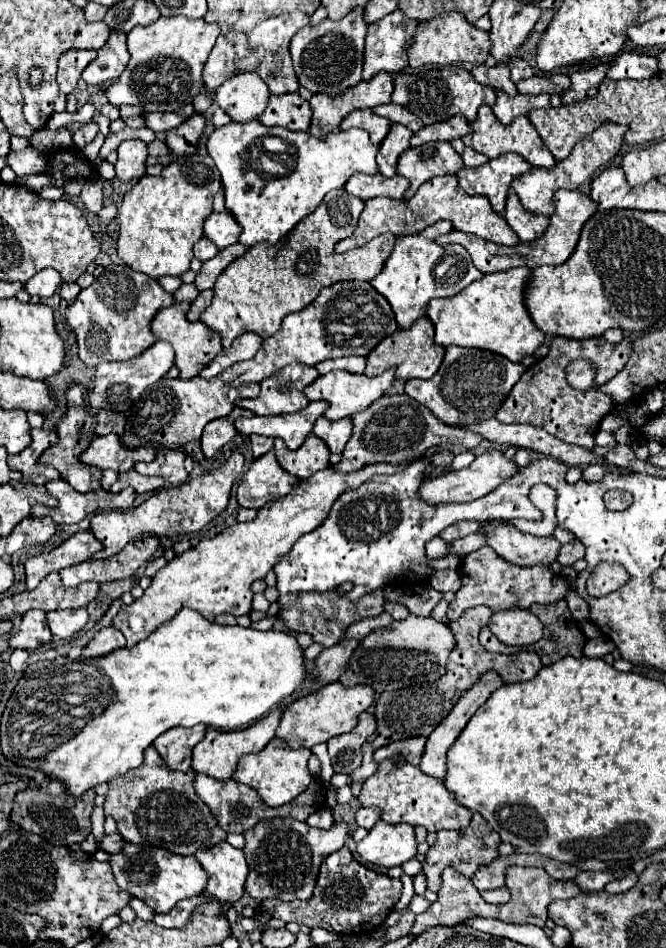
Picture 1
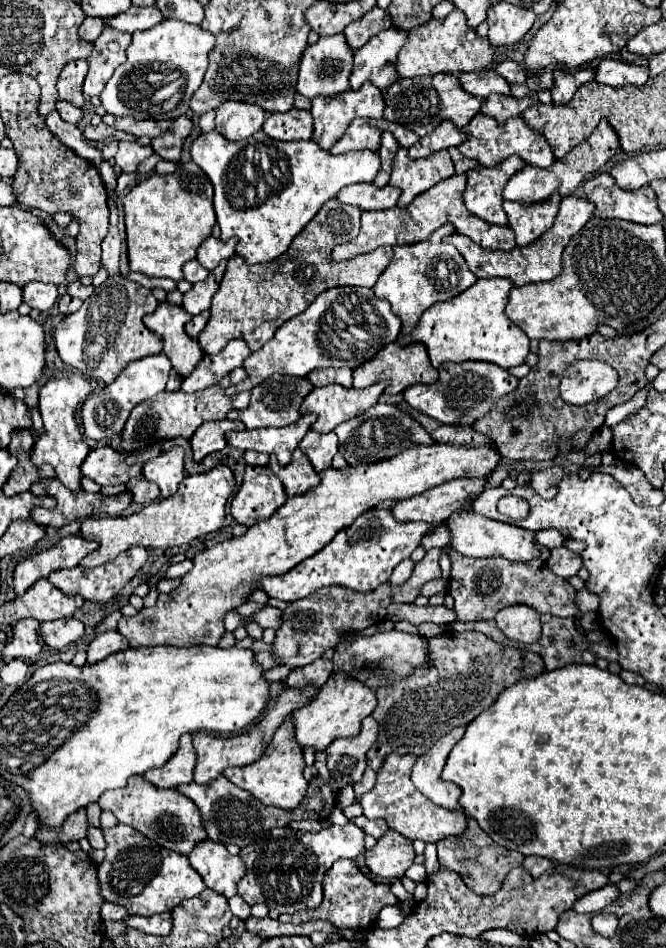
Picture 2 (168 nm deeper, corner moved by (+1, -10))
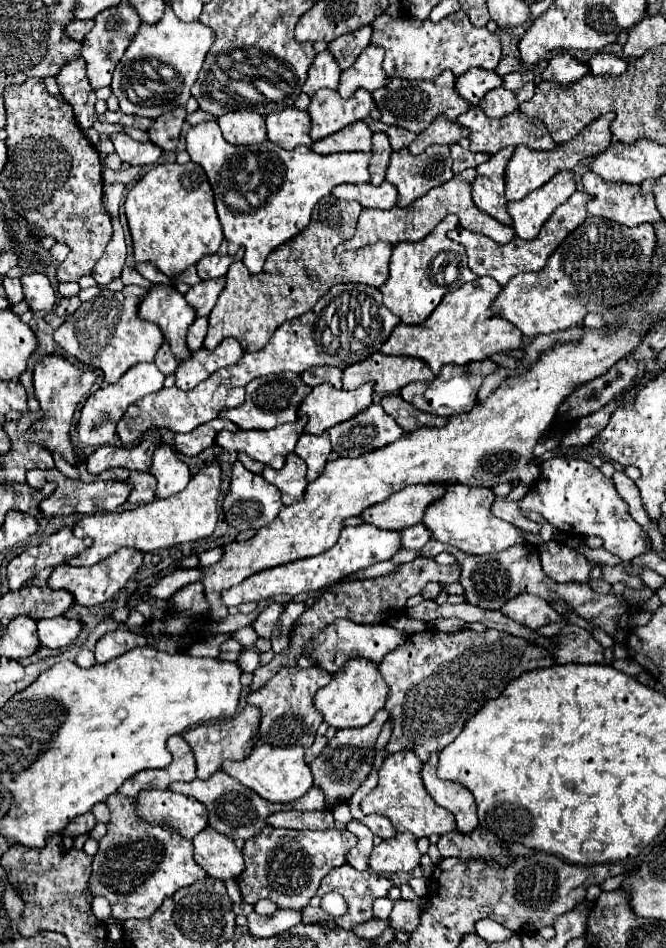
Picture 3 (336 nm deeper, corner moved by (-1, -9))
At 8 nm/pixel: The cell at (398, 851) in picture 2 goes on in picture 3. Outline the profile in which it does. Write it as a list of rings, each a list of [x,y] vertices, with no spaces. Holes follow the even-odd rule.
[[[397,833],[391,839],[381,841],[381,845],[373,847],[369,857],[369,867],[375,873],[409,873],[419,865],[419,851],[415,845],[417,837],[411,833]]]

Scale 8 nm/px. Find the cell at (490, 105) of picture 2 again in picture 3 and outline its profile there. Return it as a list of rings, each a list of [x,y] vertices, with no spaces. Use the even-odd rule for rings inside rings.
[[[497,87],[479,101],[479,107],[485,111],[487,117],[507,117],[519,109],[519,99],[505,87]]]

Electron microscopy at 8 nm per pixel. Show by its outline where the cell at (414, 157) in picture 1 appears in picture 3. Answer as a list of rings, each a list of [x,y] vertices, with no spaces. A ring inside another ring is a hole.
[[[431,145],[421,155],[411,155],[409,149],[395,151],[391,155],[391,163],[389,163],[389,169],[387,169],[387,175],[385,175],[385,179],[389,183],[393,183],[399,191],[399,197],[397,197],[399,207],[411,205],[417,197],[421,197],[429,189],[449,181],[451,177],[453,177],[453,171],[451,171],[451,155],[449,155],[447,145]]]

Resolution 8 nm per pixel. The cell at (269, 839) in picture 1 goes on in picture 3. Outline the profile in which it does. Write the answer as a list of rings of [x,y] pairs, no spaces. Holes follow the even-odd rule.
[[[267,825],[263,833],[251,837],[245,847],[243,847],[243,859],[245,859],[245,873],[239,875],[237,883],[241,887],[241,895],[245,903],[255,905],[261,899],[271,899],[277,903],[279,909],[305,909],[309,899],[317,893],[321,879],[333,869],[339,867],[347,861],[349,849],[357,845],[357,837],[349,831],[337,831],[337,829],[327,829],[327,831],[293,831],[293,829],[279,829]]]

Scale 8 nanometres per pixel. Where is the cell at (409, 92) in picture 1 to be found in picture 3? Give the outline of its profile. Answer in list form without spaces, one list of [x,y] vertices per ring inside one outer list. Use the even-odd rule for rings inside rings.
[[[443,71],[439,77],[431,81],[405,81],[405,79],[389,79],[385,87],[373,91],[373,99],[381,111],[381,121],[387,125],[399,125],[413,133],[421,133],[427,129],[435,117],[445,115],[447,119],[457,119],[461,113],[471,109],[471,103],[463,101],[463,97],[455,89],[455,75],[451,71]]]

